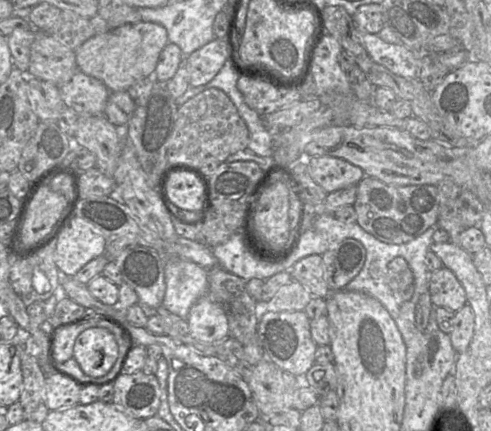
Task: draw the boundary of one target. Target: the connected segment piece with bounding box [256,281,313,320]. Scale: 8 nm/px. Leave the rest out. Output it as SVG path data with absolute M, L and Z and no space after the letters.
M299 282L282 286L269 301L257 301L256 313L260 318L266 312L304 311L313 295Z

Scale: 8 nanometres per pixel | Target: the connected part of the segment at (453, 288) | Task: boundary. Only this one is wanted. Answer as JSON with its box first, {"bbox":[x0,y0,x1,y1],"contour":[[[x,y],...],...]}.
{"bbox":[428,266,467,312],"contour":[[[445,266],[429,273],[428,290],[435,307],[444,307],[456,312],[467,304],[462,284]]]}

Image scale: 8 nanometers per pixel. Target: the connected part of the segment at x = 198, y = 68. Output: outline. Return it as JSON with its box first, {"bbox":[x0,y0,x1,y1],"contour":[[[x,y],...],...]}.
{"bbox":[187,38,230,87],"contour":[[[215,38],[187,57],[189,85],[192,87],[197,87],[210,82],[217,75],[226,61],[230,61],[230,50],[225,39]]]}

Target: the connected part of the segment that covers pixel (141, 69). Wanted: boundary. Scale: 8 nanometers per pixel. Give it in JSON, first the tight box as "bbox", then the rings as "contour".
{"bbox":[75,22,169,92],"contour":[[[152,22],[126,24],[86,40],[75,50],[80,71],[98,79],[111,92],[127,92],[138,81],[152,77],[159,56],[169,43],[166,29]]]}

